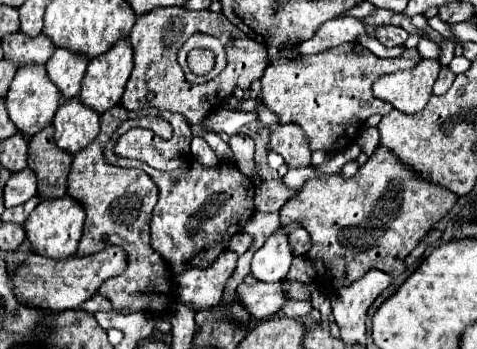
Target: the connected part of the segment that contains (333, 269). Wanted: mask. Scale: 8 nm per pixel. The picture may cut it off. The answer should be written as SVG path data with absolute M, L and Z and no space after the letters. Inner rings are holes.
M379 147L359 171L365 173L357 173L351 179L343 179L341 175L315 177L307 181L299 189L299 195L287 201L285 207L279 211L281 225L299 221L301 227L307 229L311 237L311 251L307 251L305 257L311 259L311 265L315 269L313 281L325 289L335 291L339 287L349 287L349 283L361 279L361 275L365 275L371 269L379 269L393 277L399 277L405 271L405 257L419 245L419 241L427 235L427 231L457 201L457 195L445 191L443 187L437 187L435 183L429 181L425 183L409 167L401 165L397 157L383 147Z

